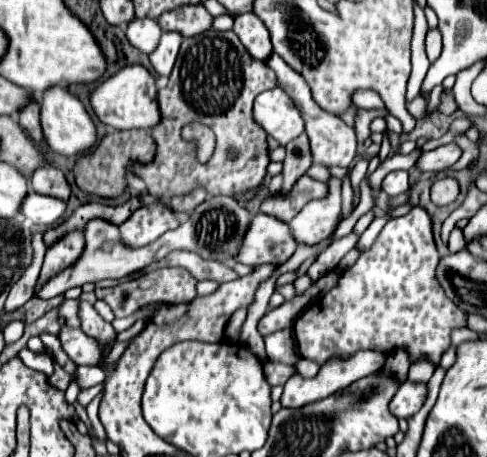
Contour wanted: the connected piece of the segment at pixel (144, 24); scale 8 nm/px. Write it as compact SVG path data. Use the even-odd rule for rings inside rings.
M132 19L132 23L126 27L128 41L142 53L152 53L160 41L160 35L162 29L152 19Z

